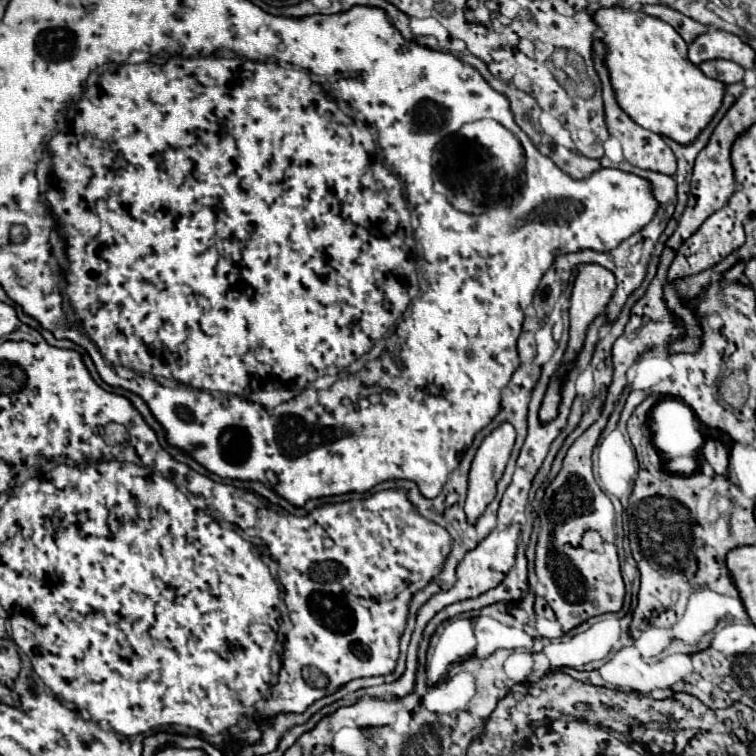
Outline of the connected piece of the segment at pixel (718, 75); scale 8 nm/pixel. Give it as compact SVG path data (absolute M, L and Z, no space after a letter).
M714 59L714 61L706 61L700 65L702 73L710 79L718 79L720 83L740 83L744 79L744 69L740 65L736 65L734 61L726 61L726 59Z

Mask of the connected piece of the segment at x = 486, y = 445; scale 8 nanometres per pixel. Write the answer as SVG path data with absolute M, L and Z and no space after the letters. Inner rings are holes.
M502 423L490 435L486 435L484 441L480 443L480 447L478 447L478 451L474 455L472 467L470 467L470 483L468 483L468 495L466 495L466 505L464 505L468 523L476 523L476 519L484 513L486 505L494 499L494 495L496 495L496 483L498 483L498 479L504 473L504 467L508 463L510 451L514 447L514 439L516 439L514 427L510 427L510 423Z

